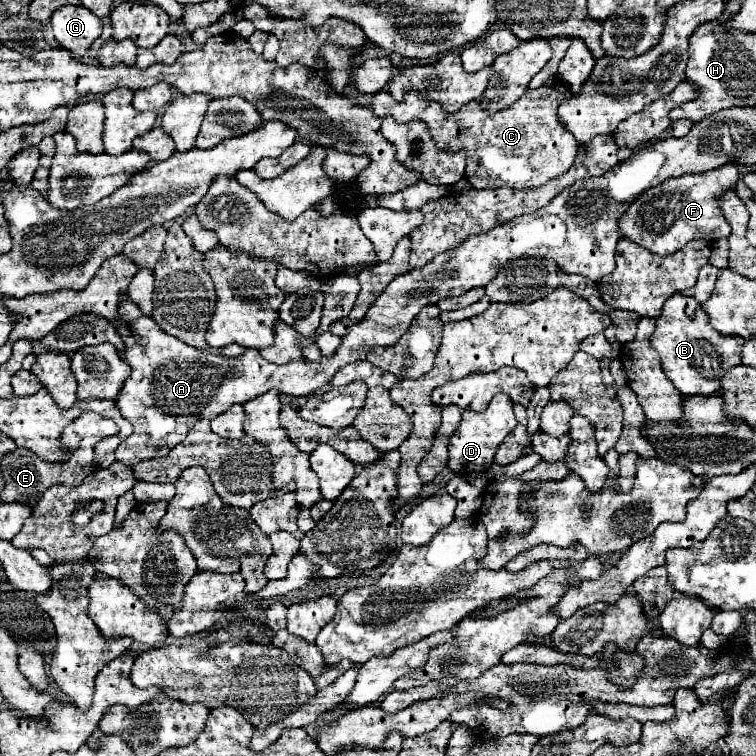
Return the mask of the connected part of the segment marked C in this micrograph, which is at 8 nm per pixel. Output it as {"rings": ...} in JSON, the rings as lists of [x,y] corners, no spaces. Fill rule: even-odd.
{"rings":[[[553,79],[539,89],[527,89],[513,105],[491,115],[477,99],[465,103],[457,113],[447,113],[439,103],[425,99],[417,89],[405,93],[403,101],[397,101],[389,91],[379,91],[373,95],[373,113],[391,115],[399,123],[421,119],[441,147],[449,151],[467,147],[465,175],[473,189],[533,189],[543,187],[573,165],[579,143],[557,119],[557,107],[569,95],[569,87],[561,83],[561,79]]]}

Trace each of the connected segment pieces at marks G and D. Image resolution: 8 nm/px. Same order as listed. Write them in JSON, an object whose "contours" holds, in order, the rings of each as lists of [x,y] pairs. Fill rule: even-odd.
{"contours":[[[[63,5],[51,17],[55,39],[75,59],[83,57],[101,35],[101,19],[83,5]]],[[[503,393],[495,395],[485,411],[477,413],[477,411],[469,411],[469,407],[463,409],[461,423],[449,439],[449,463],[447,463],[449,469],[453,473],[459,473],[459,475],[487,471],[487,467],[495,459],[495,453],[497,453],[499,445],[515,429],[515,425],[517,425],[517,419],[515,419],[515,413],[513,413],[513,403]]]]}

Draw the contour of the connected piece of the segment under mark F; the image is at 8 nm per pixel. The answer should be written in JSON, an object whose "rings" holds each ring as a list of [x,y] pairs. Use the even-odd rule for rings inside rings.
{"rings":[[[733,163],[697,175],[667,179],[665,183],[651,187],[649,191],[639,195],[629,205],[629,209],[619,217],[619,235],[635,241],[637,245],[649,249],[655,255],[671,255],[693,239],[705,239],[709,243],[715,243],[721,237],[729,237],[731,227],[719,209],[719,197],[729,187],[735,189],[737,179],[739,169]]]}

